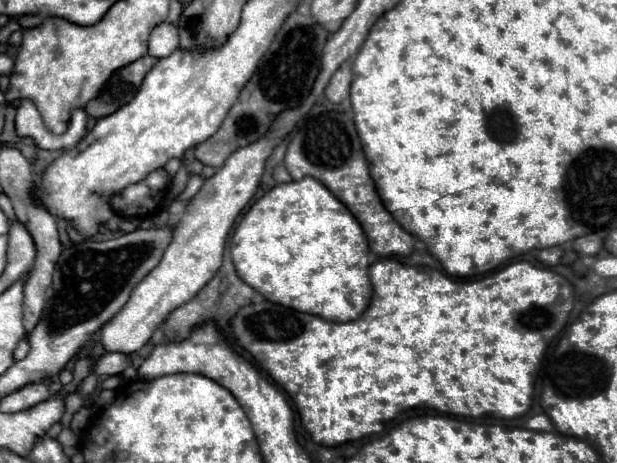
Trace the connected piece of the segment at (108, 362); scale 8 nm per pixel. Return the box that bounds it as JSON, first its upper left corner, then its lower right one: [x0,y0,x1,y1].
[95,352,131,376]

